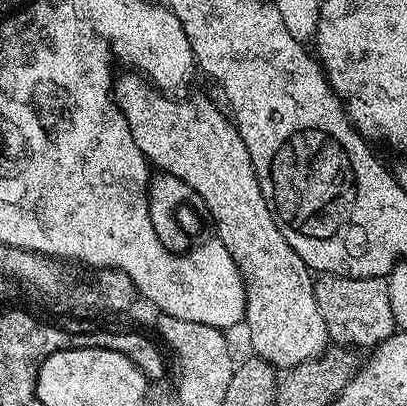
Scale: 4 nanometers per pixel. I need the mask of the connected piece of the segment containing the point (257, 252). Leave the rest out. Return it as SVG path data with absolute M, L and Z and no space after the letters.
M125 73L129 74L123 75L122 78L120 75L113 83L113 100L127 120L139 152L143 152L143 156L158 171L171 174L191 186L196 197L209 209L209 214L213 217L217 241L227 248L243 276L243 326L244 329L249 329L249 346L253 349L250 351L264 362L270 362L281 372L319 357L330 345L331 339L327 332L327 324L323 324L323 316L319 316L319 304L315 304L314 275L309 265L295 252L295 248L291 248L291 244L283 240L283 232L279 232L263 200L263 192L255 176L255 164L251 164L251 152L247 152L243 136L239 136L232 117L224 109L221 111L209 98L197 98L194 102L176 102L173 99L176 97L154 88L140 73Z

